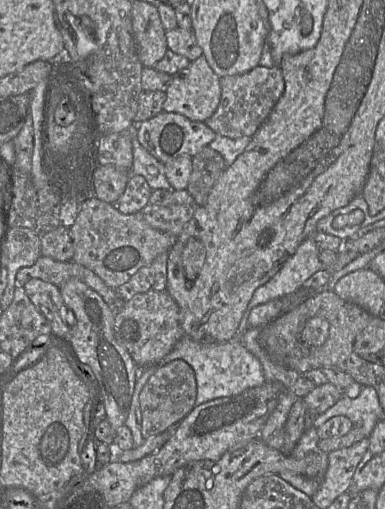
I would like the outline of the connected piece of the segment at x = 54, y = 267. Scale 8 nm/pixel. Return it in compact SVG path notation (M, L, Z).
M40 256L31 267L19 269L16 276L16 287L23 287L32 278L62 286L71 278L78 278L95 290L111 307L116 306L118 291L109 287L100 277L90 269L69 261L55 261L50 257Z

